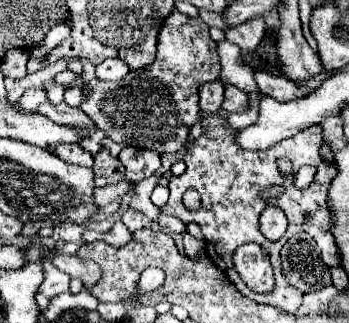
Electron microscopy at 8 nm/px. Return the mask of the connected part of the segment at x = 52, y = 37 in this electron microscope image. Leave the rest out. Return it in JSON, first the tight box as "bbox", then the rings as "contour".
{"bbox":[27,23,71,73],"contour":[[[59,23],[59,25],[55,25],[55,27],[47,33],[47,37],[39,43],[39,47],[29,51],[31,59],[29,59],[29,63],[27,63],[27,71],[33,73],[33,71],[43,69],[45,65],[41,65],[41,59],[45,59],[45,57],[47,57],[61,41],[65,41],[69,35],[71,35],[71,23]]]}

